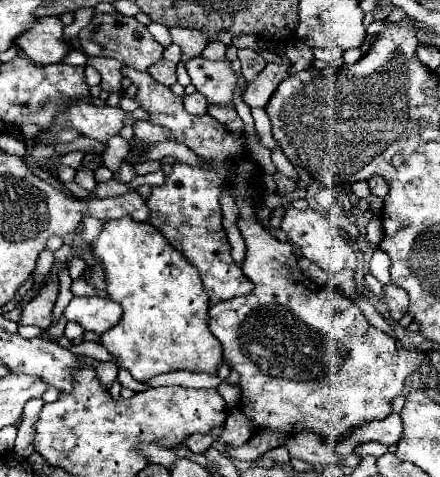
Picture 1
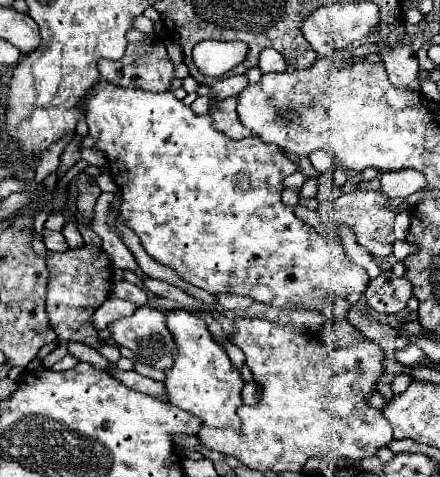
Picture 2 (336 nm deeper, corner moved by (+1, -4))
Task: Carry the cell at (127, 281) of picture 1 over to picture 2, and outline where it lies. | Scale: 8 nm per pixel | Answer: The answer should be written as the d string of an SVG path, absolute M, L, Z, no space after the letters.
M171 310L167 312L167 328L177 346L173 366L165 370L165 392L169 400L175 406L201 418L207 426L239 428L237 408L243 404L243 380L225 350L213 340L207 324L187 310Z

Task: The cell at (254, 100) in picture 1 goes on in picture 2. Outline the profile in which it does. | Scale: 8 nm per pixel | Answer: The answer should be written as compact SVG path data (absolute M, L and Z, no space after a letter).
M231 96L231 98L225 98L221 102L217 102L215 108L209 110L211 118L213 118L213 124L217 130L223 130L229 138L247 138L251 136L251 130L247 130L239 116L237 116L237 98Z

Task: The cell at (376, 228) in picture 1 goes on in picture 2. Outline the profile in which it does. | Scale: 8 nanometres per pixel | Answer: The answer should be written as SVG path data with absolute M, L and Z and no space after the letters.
M355 190L351 194L343 194L341 198L335 200L333 204L333 216L349 226L355 236L357 236L357 242L373 256L387 256L391 254L391 244L395 242L395 236L393 236L393 220L395 220L395 212L393 210L387 210L385 204L389 202L389 198L381 192L375 192L375 190Z

